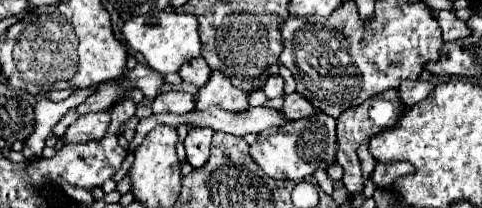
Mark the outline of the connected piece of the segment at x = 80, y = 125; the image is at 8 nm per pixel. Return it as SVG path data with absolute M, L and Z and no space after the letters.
M95 112L95 114L83 114L79 116L67 132L61 136L63 144L79 144L79 142L91 142L97 138L103 138L109 124L109 112Z

